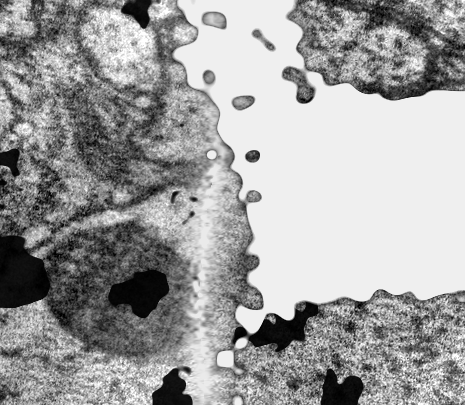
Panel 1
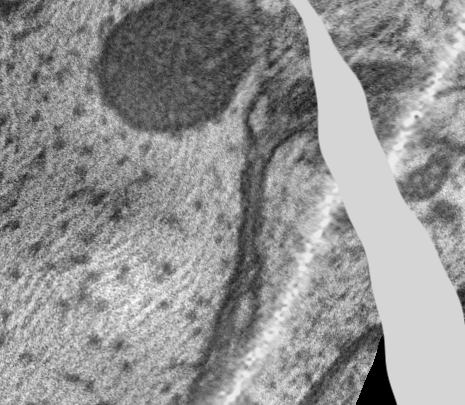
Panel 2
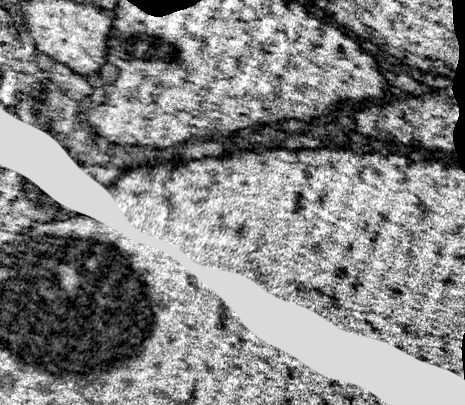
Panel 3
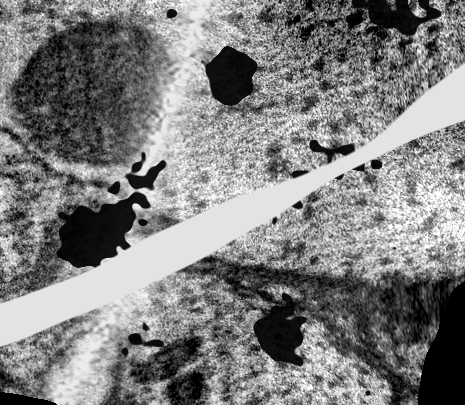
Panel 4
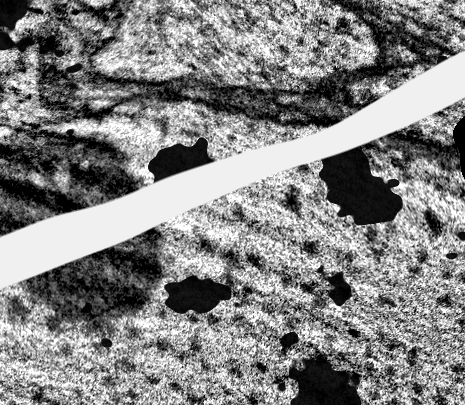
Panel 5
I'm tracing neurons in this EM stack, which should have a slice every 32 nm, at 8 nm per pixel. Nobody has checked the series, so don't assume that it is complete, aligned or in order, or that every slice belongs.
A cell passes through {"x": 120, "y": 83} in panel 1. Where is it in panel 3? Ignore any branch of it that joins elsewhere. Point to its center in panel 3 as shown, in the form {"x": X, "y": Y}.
{"x": 73, "y": 35}

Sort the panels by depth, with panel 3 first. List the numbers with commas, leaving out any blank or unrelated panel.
3, 5, 2, 4, 1

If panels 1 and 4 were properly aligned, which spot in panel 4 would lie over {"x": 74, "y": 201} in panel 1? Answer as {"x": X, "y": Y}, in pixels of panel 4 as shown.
{"x": 49, "y": 183}

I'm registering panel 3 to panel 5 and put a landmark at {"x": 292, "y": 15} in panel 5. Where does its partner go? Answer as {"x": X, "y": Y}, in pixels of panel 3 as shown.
{"x": 285, "y": 43}

